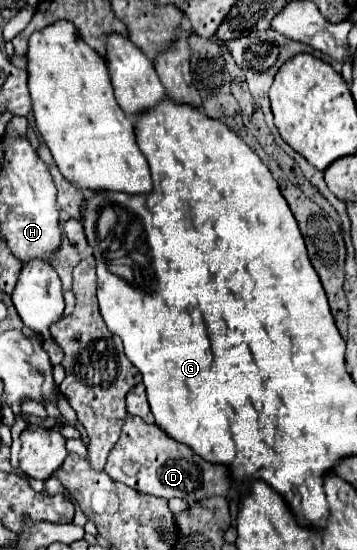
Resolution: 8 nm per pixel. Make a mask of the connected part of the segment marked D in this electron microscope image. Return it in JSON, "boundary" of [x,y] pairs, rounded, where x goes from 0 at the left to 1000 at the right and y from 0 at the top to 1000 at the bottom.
{"boundary":[[[353,756],[336,800],[325,804],[325,815],[308,818],[291,855],[325,876],[342,876],[398,898],[426,898],[465,909],[566,909],[577,902],[633,902],[650,884],[633,851],[622,851],[616,844],[571,840],[527,811],[482,800],[437,771],[409,771],[387,756]]]}

